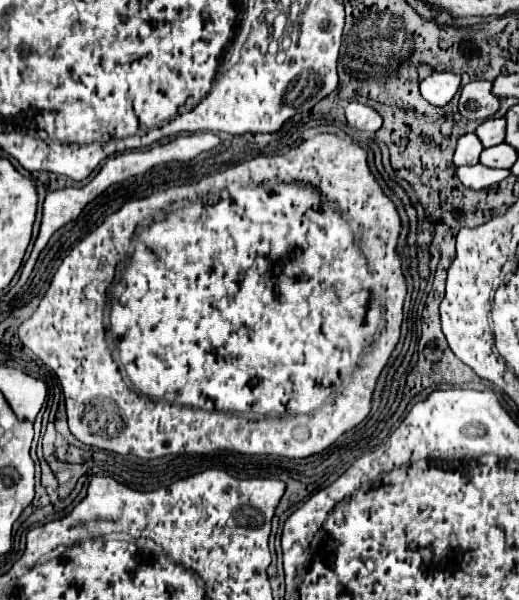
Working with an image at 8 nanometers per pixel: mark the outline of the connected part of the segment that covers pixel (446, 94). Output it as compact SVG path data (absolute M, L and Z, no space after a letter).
M437 72L421 82L421 96L433 106L445 106L457 94L461 76L453 72Z

